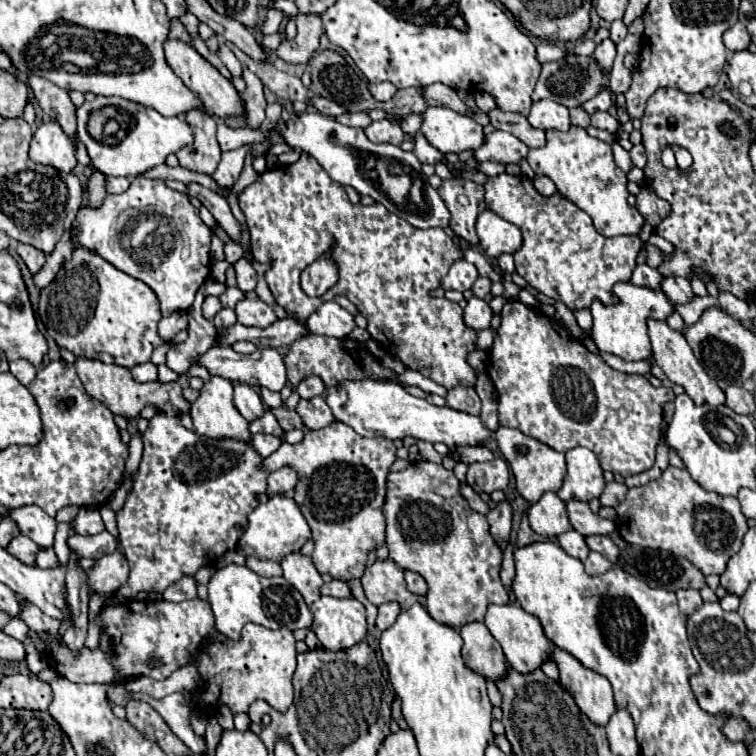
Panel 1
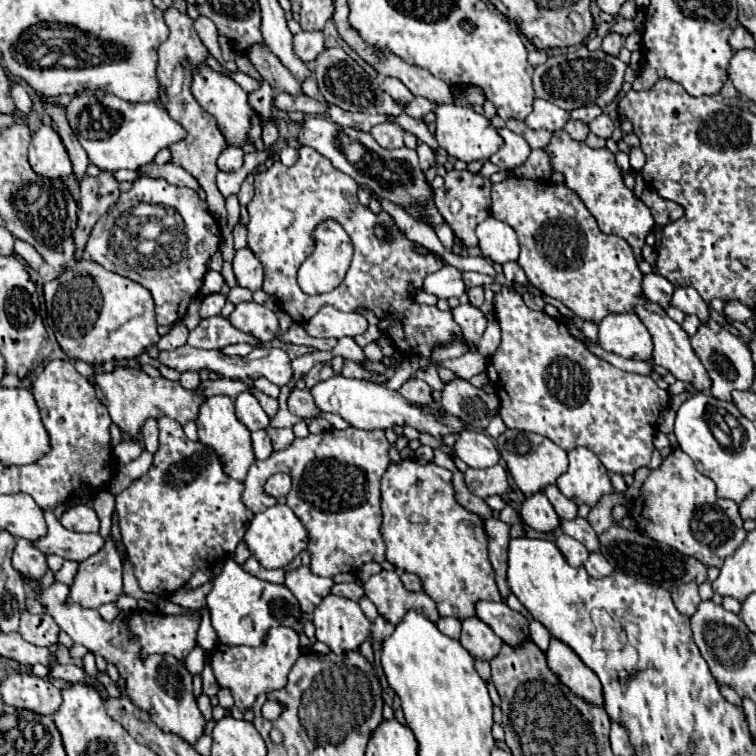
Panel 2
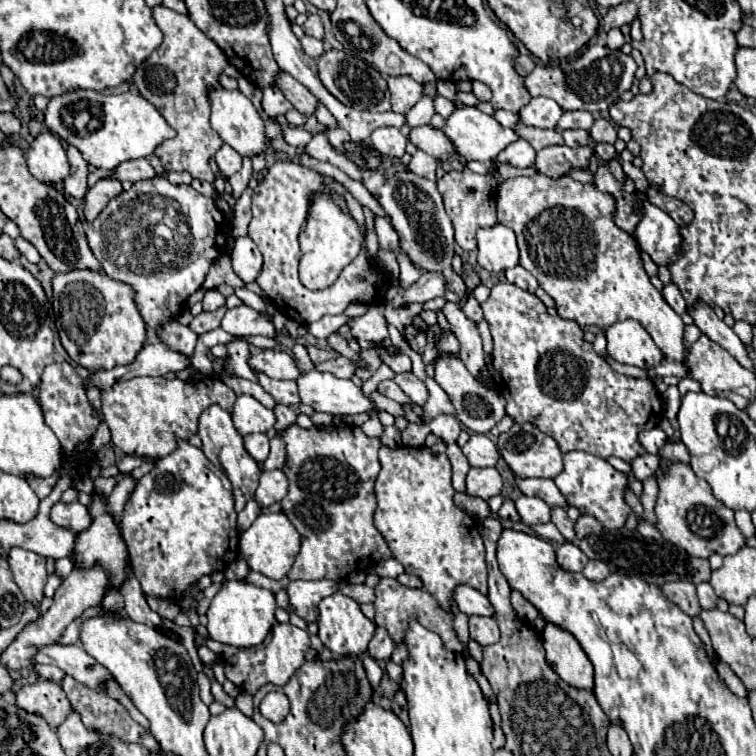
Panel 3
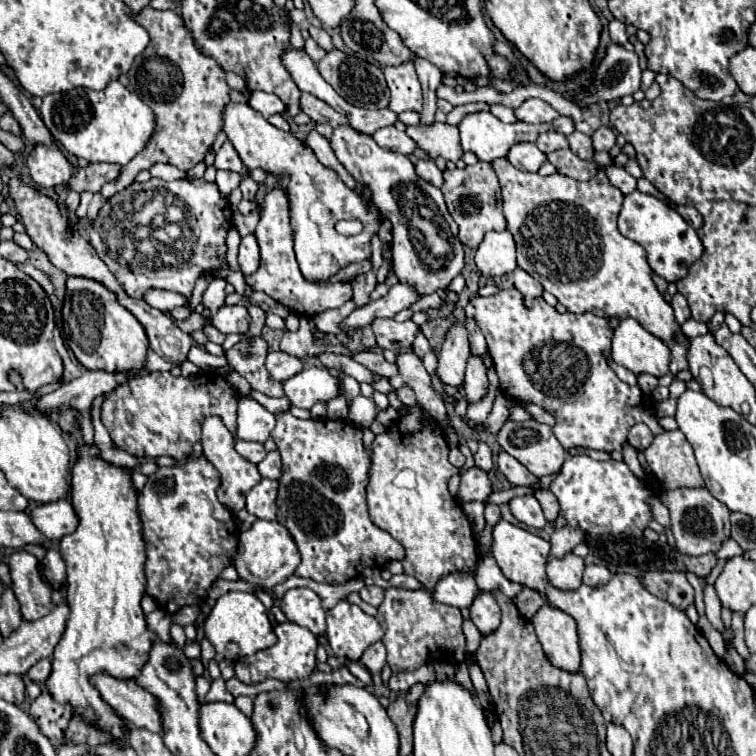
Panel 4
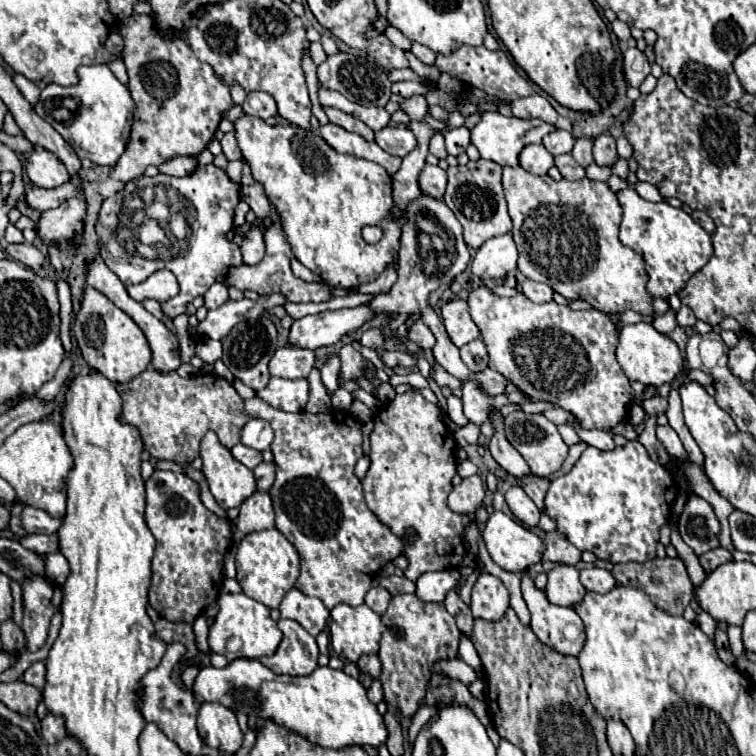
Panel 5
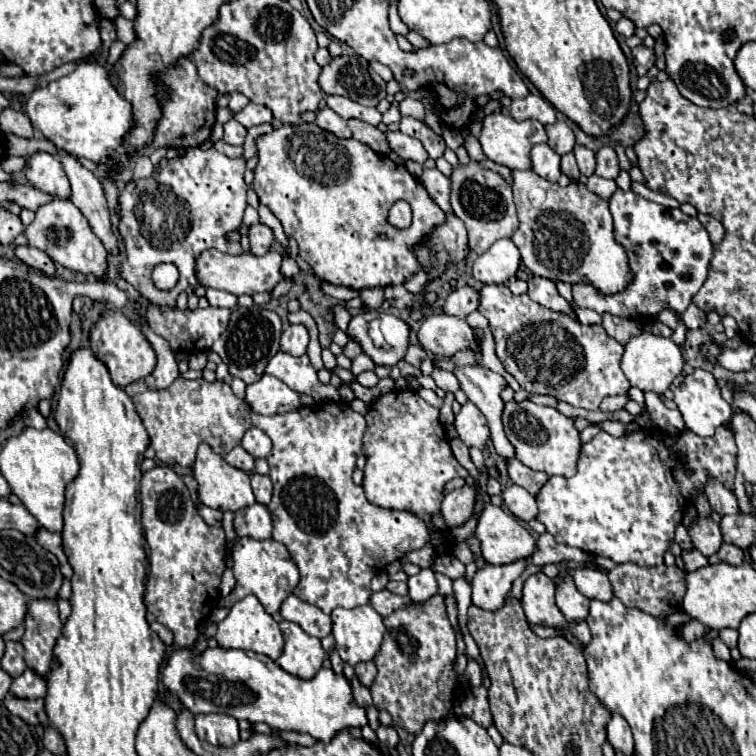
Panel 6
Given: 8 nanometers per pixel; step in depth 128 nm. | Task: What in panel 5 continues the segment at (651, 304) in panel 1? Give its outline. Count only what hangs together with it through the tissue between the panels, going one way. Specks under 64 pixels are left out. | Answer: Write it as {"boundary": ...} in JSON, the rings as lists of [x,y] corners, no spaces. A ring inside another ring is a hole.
{"boundary":[[[646,322],[630,324],[622,328],[616,358],[618,358],[620,368],[630,380],[636,380],[636,382],[642,382],[644,386],[654,386],[654,388],[660,388],[662,384],[670,384],[680,374],[682,364],[684,364],[676,342],[656,332],[654,326]]]}

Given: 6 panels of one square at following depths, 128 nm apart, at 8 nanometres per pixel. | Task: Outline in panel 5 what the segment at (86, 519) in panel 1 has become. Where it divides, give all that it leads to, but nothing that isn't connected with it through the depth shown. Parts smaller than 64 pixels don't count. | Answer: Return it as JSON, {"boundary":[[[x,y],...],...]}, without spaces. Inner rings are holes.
{"boundary":[[[24,506],[20,522],[28,534],[54,534],[62,526],[62,520],[52,518],[44,510],[38,510],[32,506]]]}

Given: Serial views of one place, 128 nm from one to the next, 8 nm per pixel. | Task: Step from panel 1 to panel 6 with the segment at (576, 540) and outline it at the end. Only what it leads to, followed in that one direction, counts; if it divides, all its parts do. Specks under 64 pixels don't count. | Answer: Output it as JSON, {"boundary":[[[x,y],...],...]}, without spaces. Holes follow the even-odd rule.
{"boundary":[[[570,576],[556,584],[556,604],[568,622],[586,622],[590,600],[576,590]]]}

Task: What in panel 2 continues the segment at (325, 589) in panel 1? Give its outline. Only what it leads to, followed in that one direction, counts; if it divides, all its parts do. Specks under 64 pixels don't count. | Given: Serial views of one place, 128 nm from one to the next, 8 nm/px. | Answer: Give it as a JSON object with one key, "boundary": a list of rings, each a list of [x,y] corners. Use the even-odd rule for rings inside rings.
{"boundary":[[[350,582],[350,584],[334,584],[332,586],[332,594],[350,598],[354,602],[360,602],[360,598],[364,596],[364,588],[360,584],[356,584],[356,582]]]}

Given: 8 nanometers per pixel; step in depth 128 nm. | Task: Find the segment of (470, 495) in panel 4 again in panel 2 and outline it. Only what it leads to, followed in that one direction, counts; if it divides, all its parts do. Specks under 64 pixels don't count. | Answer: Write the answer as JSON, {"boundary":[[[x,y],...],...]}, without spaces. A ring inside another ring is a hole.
{"boundary":[[[500,464],[484,468],[484,470],[468,468],[466,474],[464,474],[464,480],[466,480],[468,490],[472,494],[480,496],[480,498],[488,498],[492,494],[500,494],[502,496],[506,492],[506,488],[508,488],[506,470]]]}

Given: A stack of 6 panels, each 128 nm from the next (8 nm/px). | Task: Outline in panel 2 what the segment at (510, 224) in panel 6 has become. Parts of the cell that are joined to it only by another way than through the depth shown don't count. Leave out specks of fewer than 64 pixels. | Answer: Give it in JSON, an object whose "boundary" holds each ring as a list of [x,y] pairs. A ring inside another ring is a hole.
{"boundary":[[[450,170],[446,174],[446,184],[438,190],[434,190],[434,200],[436,206],[440,210],[440,214],[444,216],[444,220],[448,222],[448,226],[452,228],[452,232],[456,234],[456,238],[464,244],[464,246],[476,246],[478,238],[474,234],[476,226],[480,222],[484,222],[490,216],[490,190],[492,190],[492,182],[488,178],[482,178],[470,170]]]}

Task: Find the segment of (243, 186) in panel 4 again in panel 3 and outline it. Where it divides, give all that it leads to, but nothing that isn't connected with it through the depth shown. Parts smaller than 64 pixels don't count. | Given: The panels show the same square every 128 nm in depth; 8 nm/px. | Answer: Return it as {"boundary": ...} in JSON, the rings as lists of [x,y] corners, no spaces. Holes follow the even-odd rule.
{"boundary":[[[246,188],[236,202],[236,214],[234,214],[234,220],[232,220],[232,236],[234,238],[248,234],[248,224],[250,224],[250,218],[252,218],[250,206],[252,206],[252,188]]]}

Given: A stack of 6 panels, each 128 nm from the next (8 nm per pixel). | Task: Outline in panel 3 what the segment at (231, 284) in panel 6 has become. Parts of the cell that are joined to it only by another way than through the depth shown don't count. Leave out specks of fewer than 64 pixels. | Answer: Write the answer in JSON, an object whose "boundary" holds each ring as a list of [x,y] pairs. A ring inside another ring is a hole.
{"boundary":[[[276,162],[272,168],[268,168],[266,178],[254,190],[252,220],[248,226],[250,238],[256,242],[256,246],[260,248],[264,256],[264,266],[260,276],[256,278],[256,284],[270,298],[270,302],[276,306],[278,312],[282,312],[284,316],[292,320],[298,320],[300,324],[312,324],[320,320],[324,314],[342,314],[350,302],[372,304],[372,302],[384,300],[384,294],[388,290],[388,282],[382,270],[376,266],[370,266],[366,258],[366,248],[362,248],[360,256],[356,256],[340,272],[334,286],[326,290],[308,290],[302,286],[302,282],[298,280],[298,258],[300,258],[298,234],[306,222],[314,192],[330,194],[346,210],[346,202],[342,200],[342,196],[326,188],[318,172],[300,164]]]}

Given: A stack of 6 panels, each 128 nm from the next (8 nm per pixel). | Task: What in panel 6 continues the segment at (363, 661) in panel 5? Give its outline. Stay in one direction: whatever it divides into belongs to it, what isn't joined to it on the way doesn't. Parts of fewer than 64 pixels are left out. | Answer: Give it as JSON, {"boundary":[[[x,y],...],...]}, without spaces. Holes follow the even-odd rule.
{"boundary":[[[360,662],[360,664],[354,666],[354,670],[356,670],[356,676],[358,676],[362,686],[370,686],[374,682],[374,678],[376,678],[374,662]]]}

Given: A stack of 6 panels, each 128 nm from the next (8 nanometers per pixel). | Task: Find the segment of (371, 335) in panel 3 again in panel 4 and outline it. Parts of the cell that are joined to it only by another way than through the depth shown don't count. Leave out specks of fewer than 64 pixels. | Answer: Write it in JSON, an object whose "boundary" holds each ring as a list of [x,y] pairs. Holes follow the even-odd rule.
{"boundary":[[[390,318],[384,320],[374,320],[372,328],[376,332],[376,340],[378,346],[384,350],[402,350],[402,348],[410,348],[416,334],[420,332],[420,326],[414,324],[412,320],[406,322],[396,322]]]}

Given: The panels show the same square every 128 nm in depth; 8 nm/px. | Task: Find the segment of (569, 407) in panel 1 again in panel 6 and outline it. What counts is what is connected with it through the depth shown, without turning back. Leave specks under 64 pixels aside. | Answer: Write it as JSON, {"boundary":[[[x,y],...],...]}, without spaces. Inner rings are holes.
{"boundary":[[[488,284],[480,290],[478,310],[490,322],[500,362],[524,390],[550,394],[586,410],[598,410],[606,396],[628,392],[630,384],[620,368],[624,346],[610,338],[602,326],[584,326],[532,302],[526,294],[512,294],[504,284]]]}

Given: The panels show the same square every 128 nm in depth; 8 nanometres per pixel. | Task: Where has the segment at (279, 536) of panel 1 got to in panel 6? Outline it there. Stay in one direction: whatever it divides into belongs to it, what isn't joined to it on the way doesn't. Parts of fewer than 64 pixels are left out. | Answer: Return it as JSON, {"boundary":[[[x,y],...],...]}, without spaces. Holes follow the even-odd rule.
{"boundary":[[[240,538],[232,550],[232,572],[236,576],[236,588],[227,597],[219,601],[220,607],[232,607],[236,600],[242,600],[244,596],[252,594],[260,600],[264,610],[268,614],[276,614],[280,610],[280,604],[294,592],[298,584],[298,568],[292,562],[288,550],[284,544],[274,540],[254,540],[254,538]]]}

